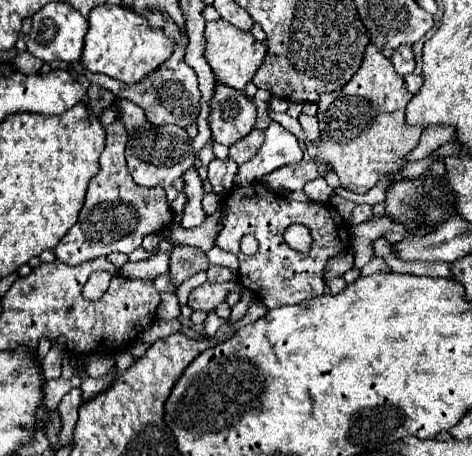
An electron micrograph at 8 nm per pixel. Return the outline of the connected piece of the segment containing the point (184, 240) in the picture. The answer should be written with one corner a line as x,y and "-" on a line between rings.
217,210
215,214
207,216
201,226
193,228
193,230
185,230
179,224
171,224
169,236
173,238
174,246
191,245
206,252
215,245
215,238
217,238
217,234
221,230
223,216
225,216
225,212

